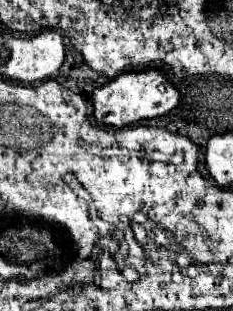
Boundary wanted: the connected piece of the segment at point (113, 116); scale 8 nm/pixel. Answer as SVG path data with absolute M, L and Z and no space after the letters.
M143 70L143 72L125 72L119 74L115 80L109 84L97 88L93 92L93 116L99 124L113 126L113 128L123 128L129 126L137 120L147 120L147 118L157 118L167 112L171 112L179 104L179 90L165 80L165 76L155 70Z

